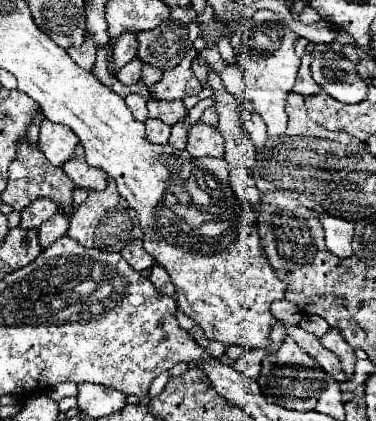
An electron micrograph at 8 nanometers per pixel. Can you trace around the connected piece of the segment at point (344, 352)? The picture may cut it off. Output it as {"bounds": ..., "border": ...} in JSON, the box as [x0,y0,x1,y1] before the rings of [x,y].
{"bounds":[319,329,355,379],"border":[[[329,329],[323,337],[319,337],[319,341],[321,341],[321,345],[323,347],[327,347],[329,351],[333,351],[339,359],[341,359],[341,363],[343,363],[343,369],[345,369],[345,373],[347,373],[347,377],[351,379],[353,377],[353,369],[355,369],[355,351],[353,351],[353,347],[341,337],[341,333],[339,333],[339,329]]]}

